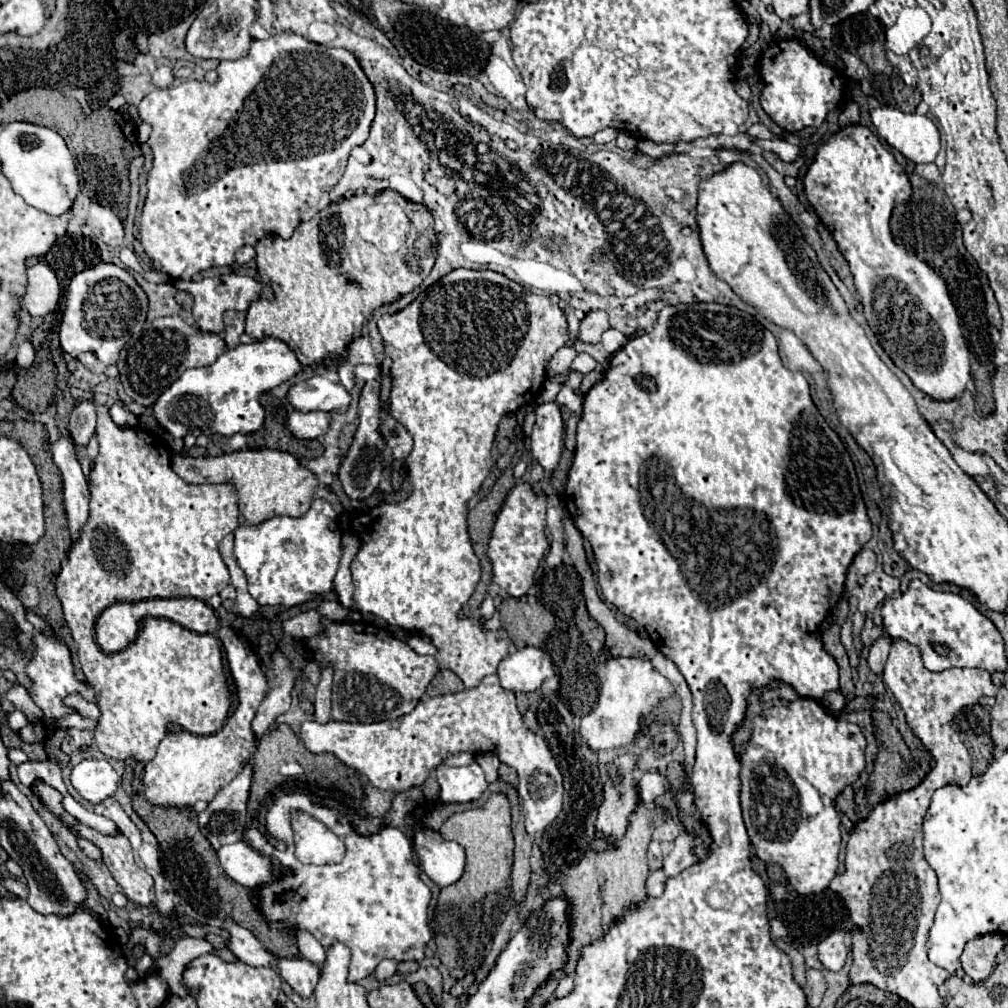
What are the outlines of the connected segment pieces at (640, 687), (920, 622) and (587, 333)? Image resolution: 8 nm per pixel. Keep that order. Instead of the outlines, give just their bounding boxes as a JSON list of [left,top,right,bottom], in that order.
[[579,657,675,751],[883,579,1007,671],[577,309,609,343]]

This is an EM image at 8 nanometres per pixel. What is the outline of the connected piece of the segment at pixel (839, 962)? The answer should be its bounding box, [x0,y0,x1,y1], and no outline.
[819,931,847,971]

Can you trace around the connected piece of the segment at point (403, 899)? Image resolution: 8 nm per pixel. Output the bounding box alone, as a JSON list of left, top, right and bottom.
[245,793,431,983]

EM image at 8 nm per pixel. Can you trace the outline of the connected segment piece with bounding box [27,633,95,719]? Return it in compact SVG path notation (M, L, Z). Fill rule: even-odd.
M43 633L35 639L35 643L37 643L35 657L29 663L29 667L27 667L27 675L33 679L33 687L31 687L29 693L31 693L33 701L43 709L45 719L55 719L55 717L63 717L67 713L73 713L73 709L63 705L63 697L73 693L73 691L81 693L87 701L95 701L93 687L89 683L81 683L81 681L75 679L73 663L71 663L71 653L65 647L65 643L61 643L59 639L51 639L51 637L43 635Z

